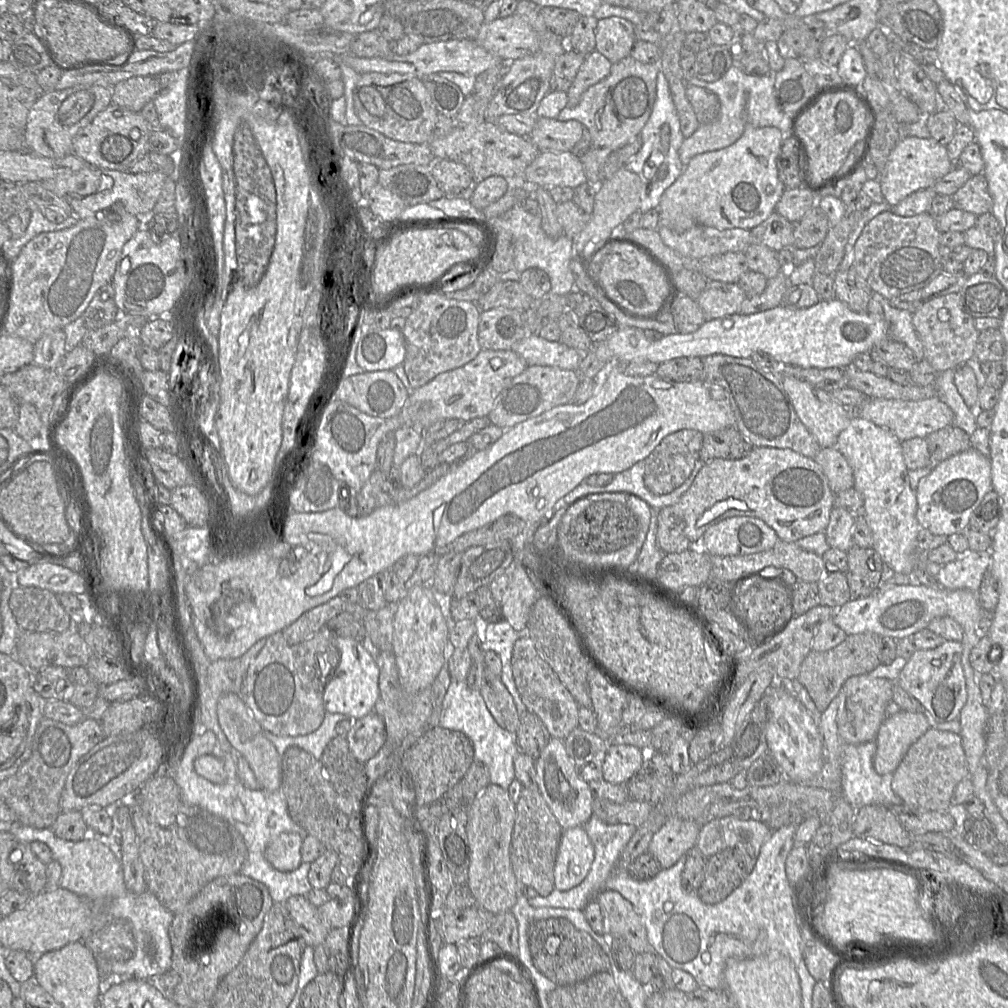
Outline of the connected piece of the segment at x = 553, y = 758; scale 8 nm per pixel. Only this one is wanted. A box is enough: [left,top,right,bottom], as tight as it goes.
[535,737,593,830]

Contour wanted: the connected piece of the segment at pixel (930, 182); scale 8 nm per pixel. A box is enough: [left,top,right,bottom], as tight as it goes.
[878,137,954,206]

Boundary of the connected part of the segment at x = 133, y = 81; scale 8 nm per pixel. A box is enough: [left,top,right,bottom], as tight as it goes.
[112,76,161,112]

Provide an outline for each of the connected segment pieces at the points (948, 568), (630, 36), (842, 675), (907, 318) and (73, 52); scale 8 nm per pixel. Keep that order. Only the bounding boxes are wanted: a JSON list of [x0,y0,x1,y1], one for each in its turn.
[[934,551,991,593],[595,16,635,64],[797,633,882,713],[873,292,924,362],[40,1,133,66]]

